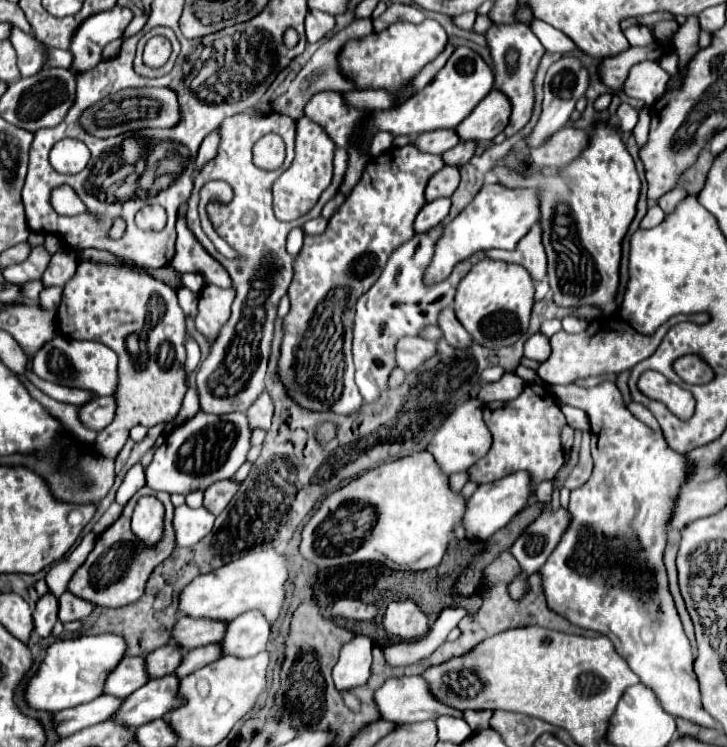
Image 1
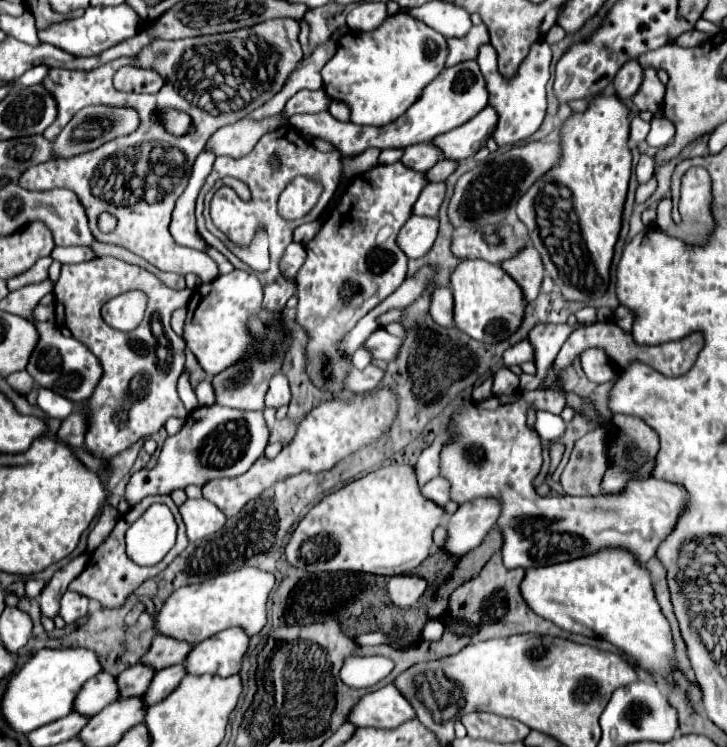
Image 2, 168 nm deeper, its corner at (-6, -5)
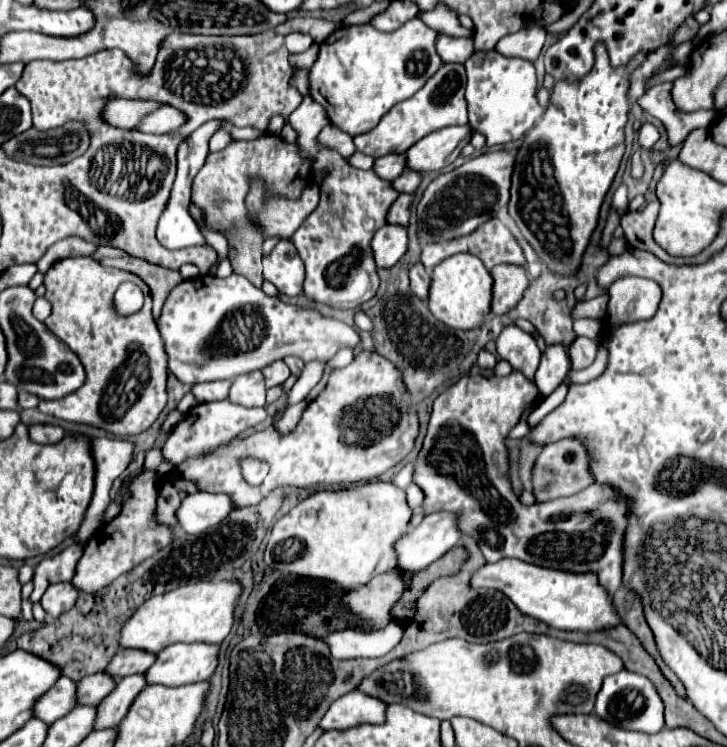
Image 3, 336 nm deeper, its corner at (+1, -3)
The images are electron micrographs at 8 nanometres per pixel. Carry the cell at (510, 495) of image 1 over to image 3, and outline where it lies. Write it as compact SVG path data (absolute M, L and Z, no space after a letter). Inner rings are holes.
M434 512L426 516L414 530L398 538L398 542L394 542L398 568L404 572L424 570L454 548L462 536L454 518L456 516L450 512Z

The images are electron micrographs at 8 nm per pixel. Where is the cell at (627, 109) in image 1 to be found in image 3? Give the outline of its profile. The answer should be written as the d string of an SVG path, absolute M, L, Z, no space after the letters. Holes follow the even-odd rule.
M644 124L644 126L640 126L640 130L638 130L638 136L640 136L640 146L642 148L652 148L656 142L658 142L658 138L660 138L660 134L658 134L658 130L652 126L652 124Z

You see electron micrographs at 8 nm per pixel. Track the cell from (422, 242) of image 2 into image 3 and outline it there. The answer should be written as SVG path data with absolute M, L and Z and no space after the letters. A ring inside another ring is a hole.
M382 226L376 230L374 238L370 240L370 248L374 250L374 262L378 268L392 268L406 252L408 236L404 226Z

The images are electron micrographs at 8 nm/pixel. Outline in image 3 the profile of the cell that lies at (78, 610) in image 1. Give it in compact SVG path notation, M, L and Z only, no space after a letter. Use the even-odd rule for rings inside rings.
M60 582L60 584L48 586L40 604L46 610L46 614L58 618L62 612L66 612L74 606L76 598L78 598L78 590L74 590L74 586L70 582Z

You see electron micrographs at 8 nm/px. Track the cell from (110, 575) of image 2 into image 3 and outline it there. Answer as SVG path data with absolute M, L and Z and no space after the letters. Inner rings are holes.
M142 470L136 474L128 490L132 490L130 498L122 502L122 512L118 518L114 518L110 524L100 526L96 534L86 542L84 554L78 560L76 574L72 578L72 584L82 592L98 592L100 588L108 586L114 578L126 574L134 566L138 566L142 560L156 554L160 548L168 546L174 538L172 530L162 530L154 524L154 508L156 508L156 480L158 474L154 470Z

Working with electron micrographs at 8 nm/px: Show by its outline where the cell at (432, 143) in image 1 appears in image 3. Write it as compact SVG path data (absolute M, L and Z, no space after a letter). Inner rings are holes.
M386 154L382 158L376 158L374 160L374 172L380 176L380 178L386 178L388 182L392 182L394 178L398 178L406 168L406 160L402 154Z

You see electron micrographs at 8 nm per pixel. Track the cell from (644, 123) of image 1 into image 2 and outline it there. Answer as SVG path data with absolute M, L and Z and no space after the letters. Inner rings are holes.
M641 154L639 164L637 164L637 180L639 184L647 182L653 176L653 158L649 154Z

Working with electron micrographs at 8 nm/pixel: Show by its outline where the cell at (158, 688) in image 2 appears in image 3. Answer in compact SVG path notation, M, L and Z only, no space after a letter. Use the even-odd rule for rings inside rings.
M134 674L118 680L114 690L96 706L98 718L94 722L94 730L116 728L144 686L146 686L146 680L142 674Z

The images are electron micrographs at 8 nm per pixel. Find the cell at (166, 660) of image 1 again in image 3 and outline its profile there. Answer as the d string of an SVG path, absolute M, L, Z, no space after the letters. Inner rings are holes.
M98 672L94 676L86 676L78 682L78 704L80 706L98 706L100 700L110 694L110 690L114 688L114 680L104 674Z

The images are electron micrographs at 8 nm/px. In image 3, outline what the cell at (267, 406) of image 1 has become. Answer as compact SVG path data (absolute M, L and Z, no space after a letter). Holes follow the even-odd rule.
M278 360L278 362L272 362L270 366L262 368L262 374L266 376L266 386L272 388L272 386L282 384L282 382L290 376L290 370L288 370L288 366L284 364L284 360Z

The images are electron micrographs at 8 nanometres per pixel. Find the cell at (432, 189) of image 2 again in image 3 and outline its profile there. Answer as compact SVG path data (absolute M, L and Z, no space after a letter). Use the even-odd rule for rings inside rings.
M400 194L394 200L394 204L390 206L390 210L386 214L386 222L388 224L398 224L398 226L408 226L410 202L412 202L412 194Z

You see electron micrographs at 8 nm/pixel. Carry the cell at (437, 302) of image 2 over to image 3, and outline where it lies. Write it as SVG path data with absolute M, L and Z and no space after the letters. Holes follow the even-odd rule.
M420 262L412 264L408 270L410 276L410 288L418 298L426 298L428 296L428 288L430 288L430 274L424 270L424 266Z

